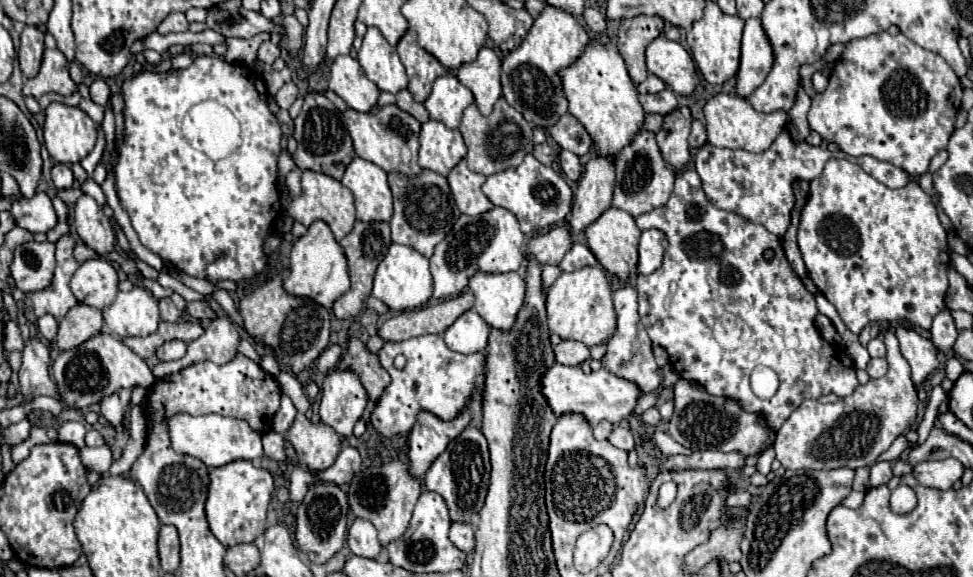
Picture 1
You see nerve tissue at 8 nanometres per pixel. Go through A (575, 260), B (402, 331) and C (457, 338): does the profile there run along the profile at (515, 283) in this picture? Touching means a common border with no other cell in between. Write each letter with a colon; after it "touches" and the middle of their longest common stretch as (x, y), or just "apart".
A: apart
B: touches (473, 297)
C: touches (482, 318)

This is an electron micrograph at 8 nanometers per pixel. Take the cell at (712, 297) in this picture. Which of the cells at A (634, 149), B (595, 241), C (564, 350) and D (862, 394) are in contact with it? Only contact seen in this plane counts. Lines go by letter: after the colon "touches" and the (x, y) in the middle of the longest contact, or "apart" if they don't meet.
A: touches (662, 205)
B: touches (637, 225)
C: apart
D: touches (793, 411)

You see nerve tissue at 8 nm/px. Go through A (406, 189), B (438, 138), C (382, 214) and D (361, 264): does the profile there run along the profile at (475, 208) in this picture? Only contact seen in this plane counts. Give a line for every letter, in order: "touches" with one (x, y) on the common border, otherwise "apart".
A: touches (452, 196)
B: touches (454, 165)
C: apart
D: apart

